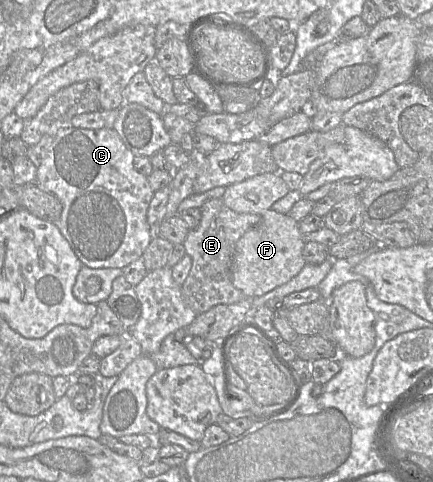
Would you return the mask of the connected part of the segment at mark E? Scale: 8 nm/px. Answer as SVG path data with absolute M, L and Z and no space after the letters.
M222 198L210 199L200 209L201 221L195 229L189 230L183 243L186 254L192 259L192 265L181 286L185 304L196 315L214 306L234 304L245 298L243 292L233 286L231 280L234 249L238 240L261 221L259 214L234 212L224 204Z

